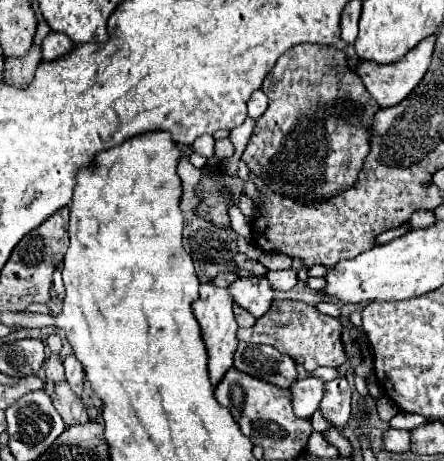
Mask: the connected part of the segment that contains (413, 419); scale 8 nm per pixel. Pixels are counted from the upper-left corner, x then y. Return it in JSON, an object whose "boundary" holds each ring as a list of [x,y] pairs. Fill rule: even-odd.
{"boundary":[[[400,411],[391,419],[389,424],[394,429],[411,430],[426,421],[427,419],[422,415]]]}

